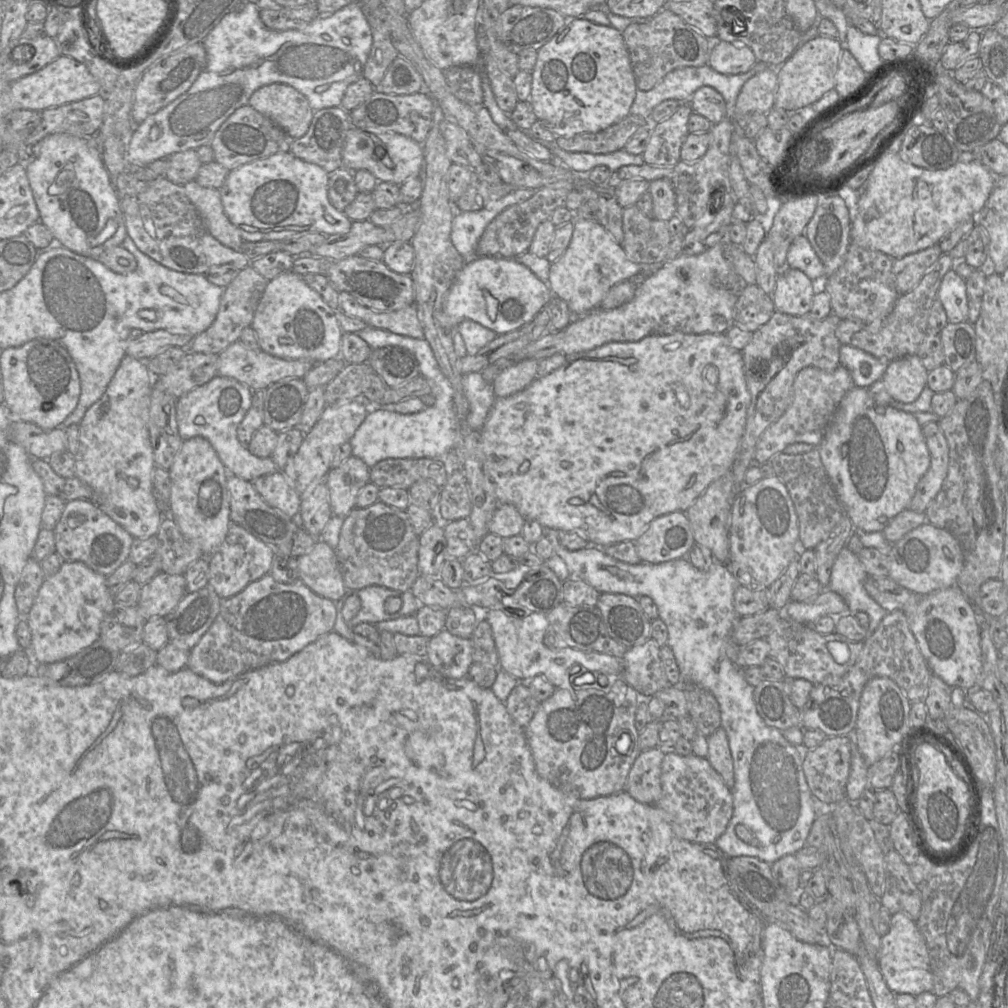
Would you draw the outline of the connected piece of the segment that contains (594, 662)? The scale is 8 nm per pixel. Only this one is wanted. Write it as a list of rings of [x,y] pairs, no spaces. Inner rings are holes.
[[[489,609],[480,613],[492,629],[495,645],[499,656],[499,669],[502,669],[518,679],[529,681],[535,676],[544,676],[556,688],[562,689],[597,689],[601,687],[597,682],[597,675],[611,674],[621,676],[623,671],[622,659],[599,652],[583,652],[572,647],[550,649],[544,644],[544,636],[549,626],[547,617],[536,612],[513,612],[508,610]],[[583,672],[591,672],[595,682],[574,686],[573,678],[581,676]]]

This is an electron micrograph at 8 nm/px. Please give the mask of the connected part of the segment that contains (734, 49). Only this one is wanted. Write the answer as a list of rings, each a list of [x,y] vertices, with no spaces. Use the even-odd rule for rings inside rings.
[[[712,39],[713,48],[708,65],[724,75],[737,75],[749,71],[757,62],[753,51],[745,45],[733,45],[726,41]]]

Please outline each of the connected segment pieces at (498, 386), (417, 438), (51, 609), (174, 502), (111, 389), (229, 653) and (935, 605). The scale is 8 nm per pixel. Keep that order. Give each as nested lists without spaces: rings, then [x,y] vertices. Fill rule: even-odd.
[[[523,359],[503,369],[493,381],[496,397],[508,397],[528,387],[538,377],[538,361]]]
[[[369,326],[356,334],[372,350],[386,346],[399,346],[412,352],[418,361],[420,375],[431,387],[435,402],[422,411],[411,414],[394,411],[394,404],[371,407],[364,421],[349,440],[352,456],[360,458],[369,468],[388,458],[444,458],[458,446],[463,419],[458,416],[455,409],[453,387],[441,371],[429,343],[424,338],[416,339]]]
[[[63,562],[56,574],[44,580],[25,618],[31,632],[31,647],[24,651],[32,664],[65,660],[99,639],[101,622],[115,605],[106,578],[83,562]]]
[[[200,436],[183,441],[169,471],[171,480],[168,515],[182,534],[197,543],[209,557],[224,540],[230,520],[229,472],[210,442]]]
[[[125,355],[105,393],[86,412],[79,425],[79,449],[74,455],[75,477],[92,488],[97,506],[122,526],[134,539],[157,534],[164,518],[153,494],[152,472],[155,467],[148,429],[150,396],[154,377],[146,362]]]
[[[268,573],[236,595],[222,599],[214,622],[190,650],[186,667],[211,683],[222,684],[249,671],[286,661],[319,637],[333,631],[336,617],[336,603],[314,593],[300,579],[285,584],[277,582]]]
[[[958,586],[922,595],[916,605],[902,610],[907,613],[910,628],[931,672],[950,687],[983,689],[981,687],[982,623],[975,605]]]

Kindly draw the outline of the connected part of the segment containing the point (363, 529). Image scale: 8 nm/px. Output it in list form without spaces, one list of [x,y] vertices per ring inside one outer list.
[[[383,502],[366,508],[354,508],[345,518],[335,549],[340,571],[347,590],[368,586],[383,586],[392,590],[411,590],[419,576],[419,536],[406,510]]]

